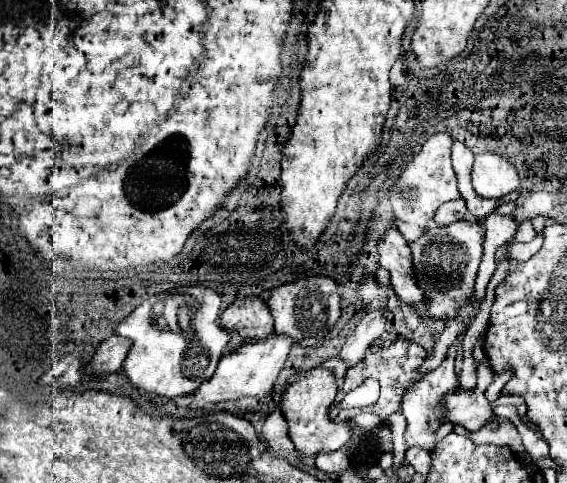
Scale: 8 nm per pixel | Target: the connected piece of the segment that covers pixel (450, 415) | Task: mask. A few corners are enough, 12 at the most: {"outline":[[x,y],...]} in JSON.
{"outline":[[480,363],[474,389],[444,395],[444,423],[478,431],[490,419],[484,397],[494,373]]}

